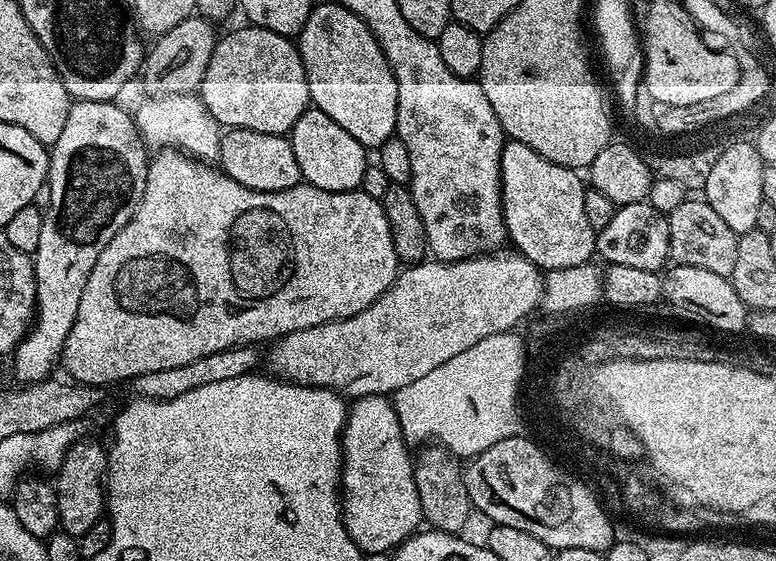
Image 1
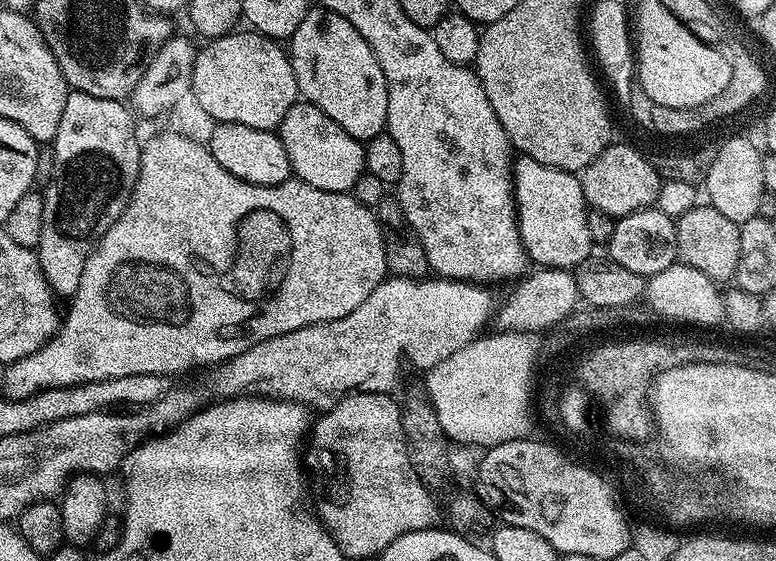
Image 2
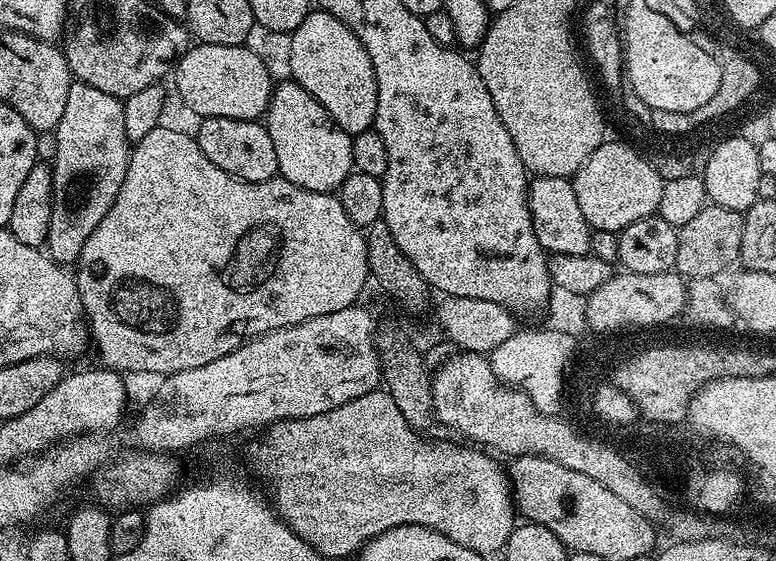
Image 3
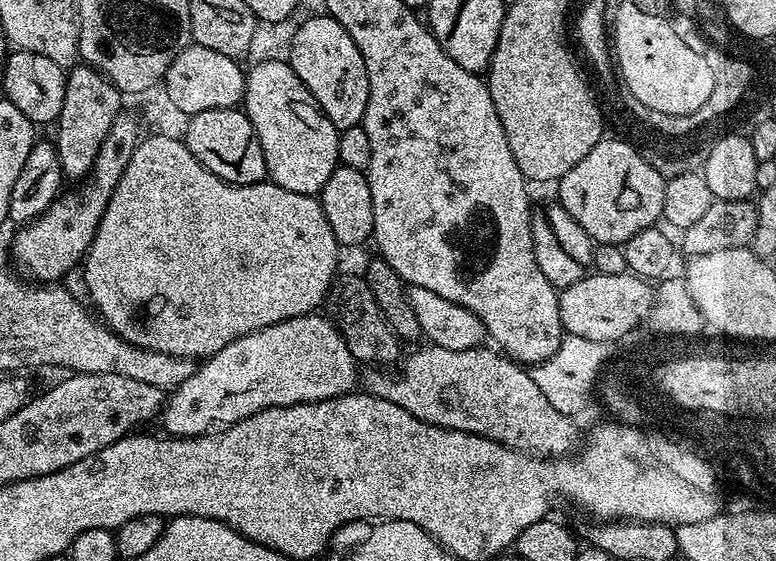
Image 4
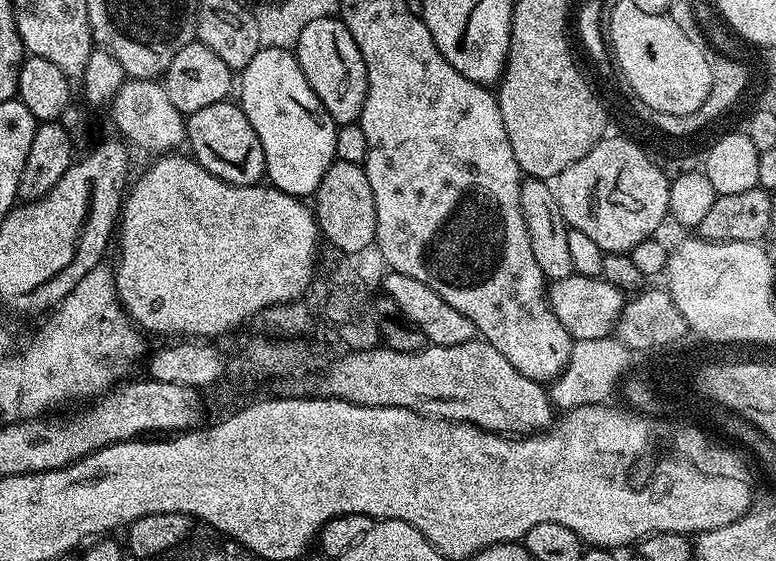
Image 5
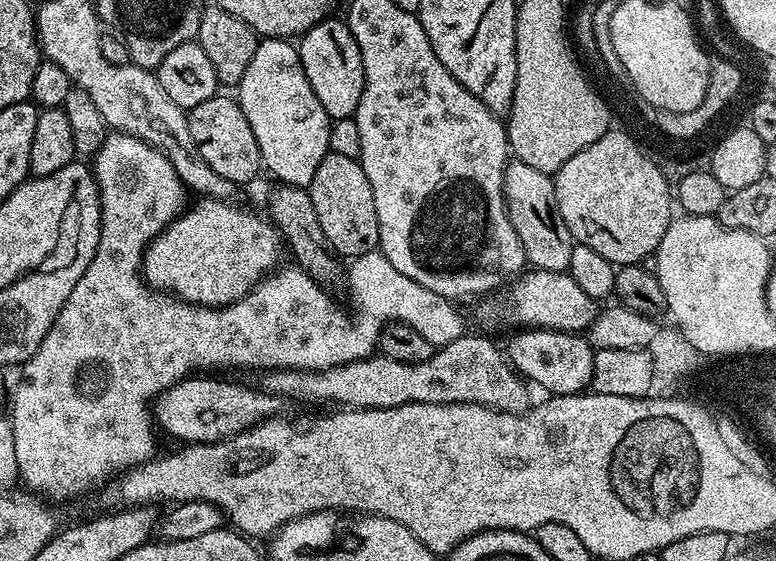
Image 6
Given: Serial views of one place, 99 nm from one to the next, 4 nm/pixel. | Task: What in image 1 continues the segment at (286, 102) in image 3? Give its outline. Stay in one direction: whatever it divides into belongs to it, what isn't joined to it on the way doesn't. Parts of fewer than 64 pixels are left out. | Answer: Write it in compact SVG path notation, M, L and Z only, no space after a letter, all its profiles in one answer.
M314 106L308 107L298 122L294 122L290 139L303 183L331 192L355 192L360 188L364 172L370 167L369 153L357 140L350 138L346 130L342 130L330 114L322 114L322 110Z

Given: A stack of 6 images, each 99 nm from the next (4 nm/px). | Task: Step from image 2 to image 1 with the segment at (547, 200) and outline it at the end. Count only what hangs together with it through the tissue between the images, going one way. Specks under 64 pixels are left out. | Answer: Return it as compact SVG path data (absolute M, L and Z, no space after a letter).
M508 140L504 145L500 163L500 193L508 240L519 255L525 256L529 262L541 270L562 270L570 266L582 266L597 255L597 232L586 219L586 202L584 201L586 184L585 181L584 184L580 181L580 176L581 173L577 169L558 166L542 158L542 154L530 150L530 146L522 142Z

